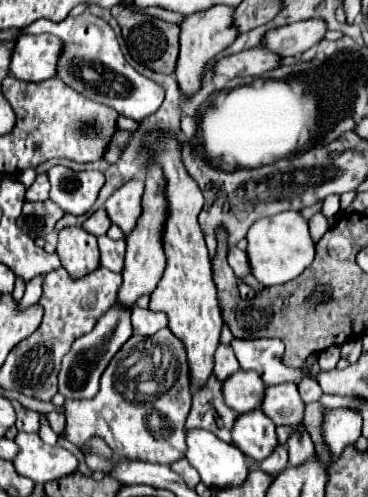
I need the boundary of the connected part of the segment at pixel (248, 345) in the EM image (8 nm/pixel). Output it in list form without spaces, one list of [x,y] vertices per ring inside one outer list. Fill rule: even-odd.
[[[233,338],[231,342],[235,356],[243,370],[255,370],[265,386],[283,384],[283,382],[299,382],[303,370],[287,368],[281,362],[283,342],[279,338],[261,338],[261,340],[241,340]]]

